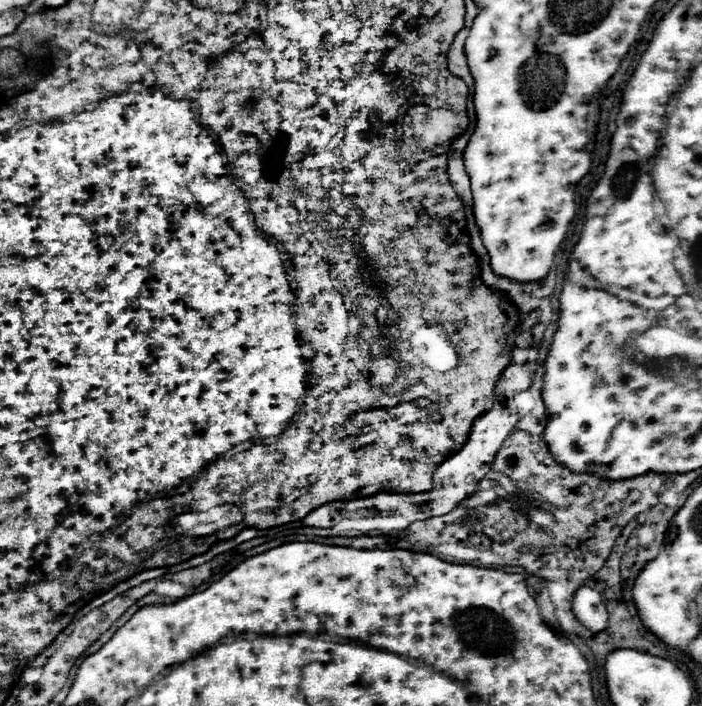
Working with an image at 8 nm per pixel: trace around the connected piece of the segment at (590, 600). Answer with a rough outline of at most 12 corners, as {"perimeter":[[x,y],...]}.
{"perimeter":[[580,587],[572,611],[584,627],[606,629],[608,611],[596,589]]}

